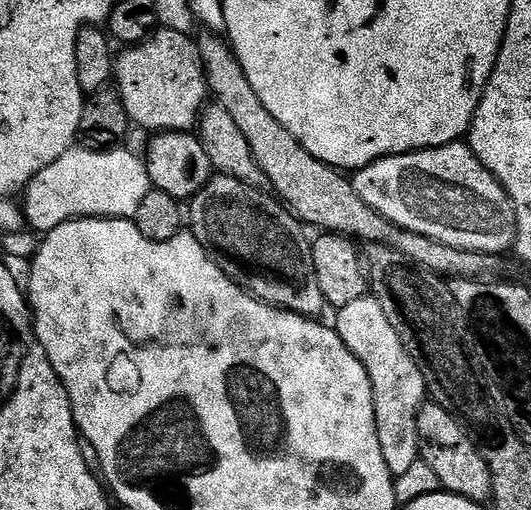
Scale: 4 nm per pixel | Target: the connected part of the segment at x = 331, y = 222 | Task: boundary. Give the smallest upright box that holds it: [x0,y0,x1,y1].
[196,34,503,280]

